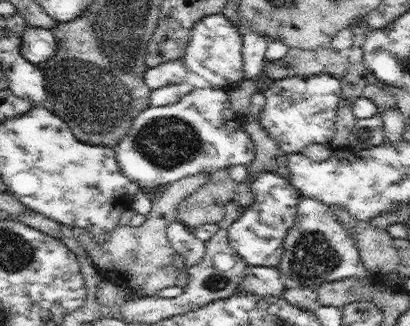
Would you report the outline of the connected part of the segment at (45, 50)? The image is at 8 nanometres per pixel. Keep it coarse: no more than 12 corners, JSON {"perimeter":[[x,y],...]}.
{"perimeter":[[27,26],[22,56],[37,65],[57,51],[49,28]]}

